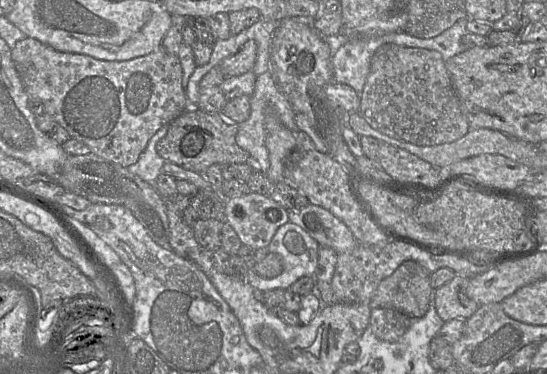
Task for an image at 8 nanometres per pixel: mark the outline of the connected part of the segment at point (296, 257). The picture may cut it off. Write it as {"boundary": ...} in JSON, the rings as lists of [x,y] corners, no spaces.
{"boundary":[[[287,222],[278,228],[268,246],[269,253],[275,253],[281,257],[283,262],[282,273],[272,279],[264,279],[260,277],[253,268],[251,279],[247,279],[247,282],[255,290],[261,292],[272,289],[287,290],[294,282],[296,282],[301,277],[314,275],[318,264],[319,248],[319,243],[314,240],[306,231],[304,231],[301,227],[294,223]]]}

